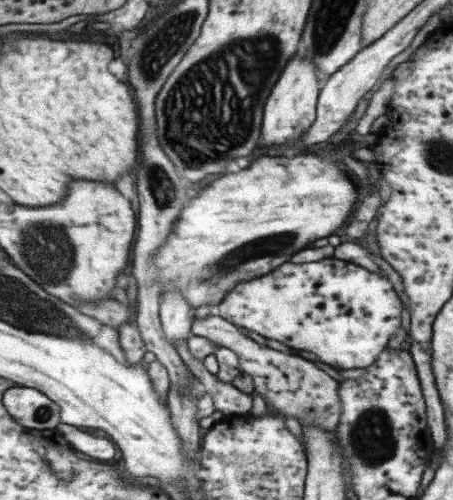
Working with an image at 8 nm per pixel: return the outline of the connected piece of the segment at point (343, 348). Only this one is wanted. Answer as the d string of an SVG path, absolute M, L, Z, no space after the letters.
M334 256L307 263L283 263L270 273L237 284L214 313L231 324L271 340L319 356L321 362L339 368L367 369L387 349L387 343L401 328L401 304L393 284L383 273L371 272Z

